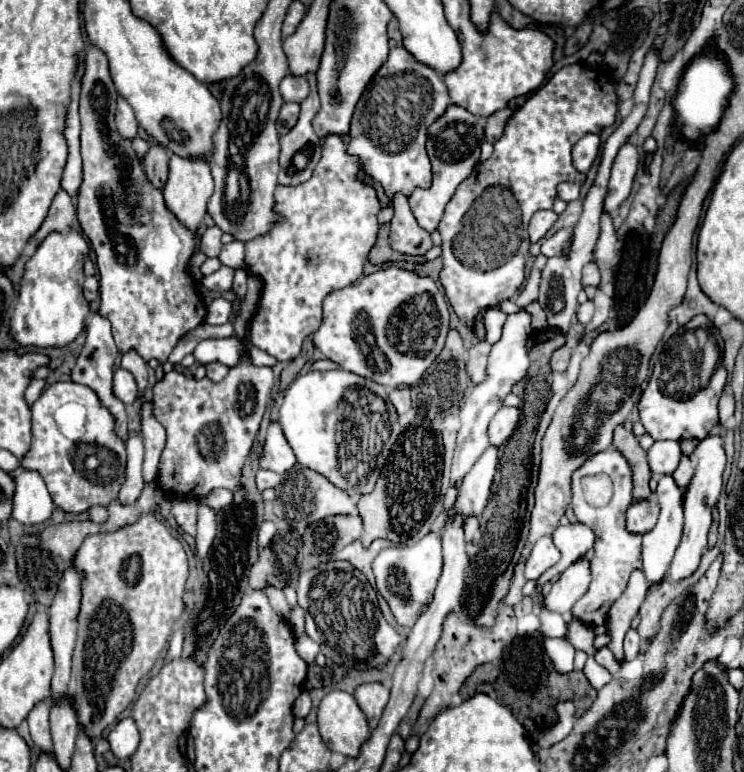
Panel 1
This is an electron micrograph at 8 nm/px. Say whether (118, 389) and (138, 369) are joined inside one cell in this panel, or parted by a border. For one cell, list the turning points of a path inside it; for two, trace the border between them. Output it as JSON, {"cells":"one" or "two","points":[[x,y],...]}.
{"cells":"two","points":[[121,368],[129,371],[129,373],[131,373],[131,375],[133,375],[133,377],[135,378],[138,387],[137,397],[139,398],[139,400]]}

